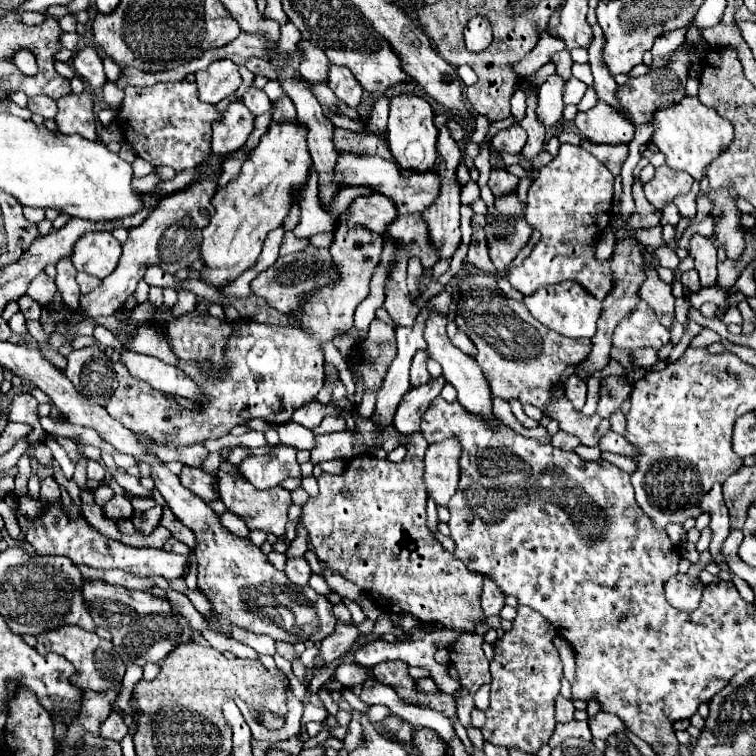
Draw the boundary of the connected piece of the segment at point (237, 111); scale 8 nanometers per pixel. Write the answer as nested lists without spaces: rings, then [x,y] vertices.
[[[239,101],[229,105],[229,109],[223,113],[223,121],[213,123],[213,155],[207,159],[209,165],[221,163],[221,157],[243,147],[247,137],[253,131],[255,115],[249,113],[249,109]]]

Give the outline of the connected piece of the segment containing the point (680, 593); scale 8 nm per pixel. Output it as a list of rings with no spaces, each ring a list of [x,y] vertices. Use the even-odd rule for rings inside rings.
[[[675,575],[665,583],[665,599],[669,605],[681,609],[681,611],[693,611],[697,609],[701,601],[703,585],[699,585],[697,579],[691,579],[687,575]]]

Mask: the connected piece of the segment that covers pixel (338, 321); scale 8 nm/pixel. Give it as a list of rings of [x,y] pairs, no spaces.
[[[339,215],[339,223],[335,229],[335,241],[331,245],[331,255],[333,255],[333,265],[335,269],[341,273],[341,279],[335,281],[333,285],[327,285],[319,291],[315,291],[311,297],[307,297],[301,305],[301,315],[295,315],[297,325],[301,325],[301,329],[295,327],[281,327],[281,325],[267,325],[267,323],[257,323],[257,321],[235,321],[233,323],[233,339],[229,341],[229,371],[223,375],[221,381],[209,381],[203,371],[207,367],[189,363],[189,361],[179,361],[179,369],[189,375],[205,393],[205,401],[199,401],[199,409],[185,409],[181,407],[177,401],[165,397],[161,391],[151,389],[145,381],[133,377],[127,367],[117,361],[115,363],[115,373],[117,373],[117,381],[119,387],[117,391],[111,395],[109,403],[107,403],[107,411],[113,419],[117,419],[119,423],[123,423],[127,429],[131,429],[133,433],[141,433],[145,437],[149,437],[153,443],[163,445],[167,449],[179,449],[185,445],[195,445],[195,443],[205,443],[207,439],[217,439],[227,435],[235,425],[247,425],[251,419],[265,419],[267,423],[285,423],[291,419],[295,407],[301,407],[305,401],[311,401],[317,397],[319,389],[323,387],[323,351],[319,349],[319,343],[325,339],[335,339],[337,333],[341,331],[349,331],[353,327],[353,313],[355,307],[369,295],[369,281],[371,275],[375,271],[375,265],[379,263],[379,255],[381,255],[381,235],[367,231],[365,227],[355,227],[349,229],[347,221],[343,215]]]

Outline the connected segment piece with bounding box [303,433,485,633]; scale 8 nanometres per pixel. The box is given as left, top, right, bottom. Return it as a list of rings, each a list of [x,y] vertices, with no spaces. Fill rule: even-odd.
[[[413,433],[413,435],[407,435],[407,455],[401,463],[391,463],[387,459],[377,459],[373,455],[357,455],[353,457],[345,471],[341,475],[321,475],[319,477],[319,495],[317,497],[311,497],[307,501],[307,505],[303,507],[303,525],[309,533],[309,539],[311,539],[311,547],[315,551],[315,555],[329,567],[329,569],[337,569],[347,581],[359,585],[363,591],[367,591],[367,595],[377,603],[377,607],[381,607],[383,611],[389,611],[389,613],[411,613],[415,615],[419,621],[423,623],[441,623],[443,627],[449,627],[449,629],[461,629],[461,631],[469,631],[473,633],[475,631],[475,623],[483,621],[483,611],[481,611],[481,594],[483,589],[484,575],[481,573],[475,573],[467,569],[467,565],[463,561],[457,561],[455,555],[447,553],[439,541],[435,541],[435,537],[429,533],[427,525],[425,525],[425,505],[427,505],[427,493],[425,493],[425,483],[423,483],[423,455],[425,455],[425,449],[429,447],[429,443],[421,437],[421,433]],[[343,491],[349,493],[349,497],[343,497]]]

